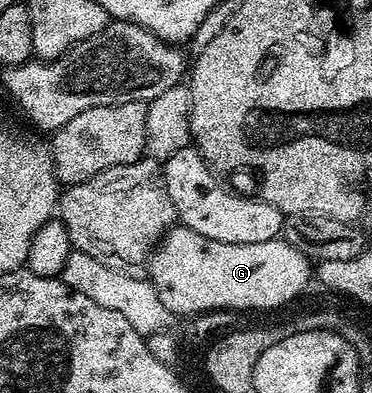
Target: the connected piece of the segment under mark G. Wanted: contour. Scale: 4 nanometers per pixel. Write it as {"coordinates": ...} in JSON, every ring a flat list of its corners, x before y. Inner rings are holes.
{"coordinates":[[174,224,169,227,169,230,165,233,164,238,157,243,156,250,149,256,147,263,148,281,153,283,155,292,159,296,159,300,163,300,163,308,167,308,170,315,177,316,177,314,187,314,186,316,196,316,198,314,205,314,212,310,242,310,244,306,251,305,251,298,263,298,267,296,267,292,279,292,281,288,295,288,297,286,308,287,311,282,311,262,306,254,302,250,297,250,291,244,285,242,280,237,272,238,271,240,263,240,263,244,223,244,219,240,211,240,207,236,199,236,199,232,195,232,191,228,182,226,180,224]]}

